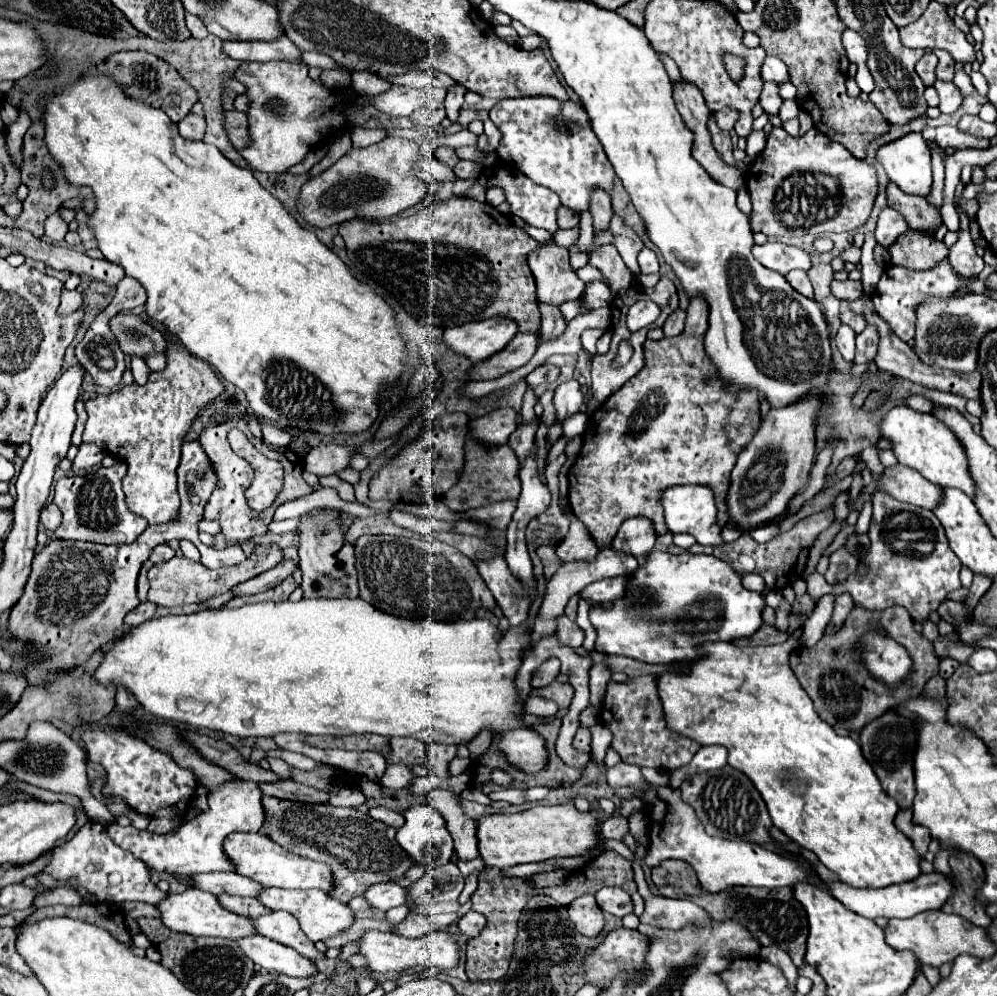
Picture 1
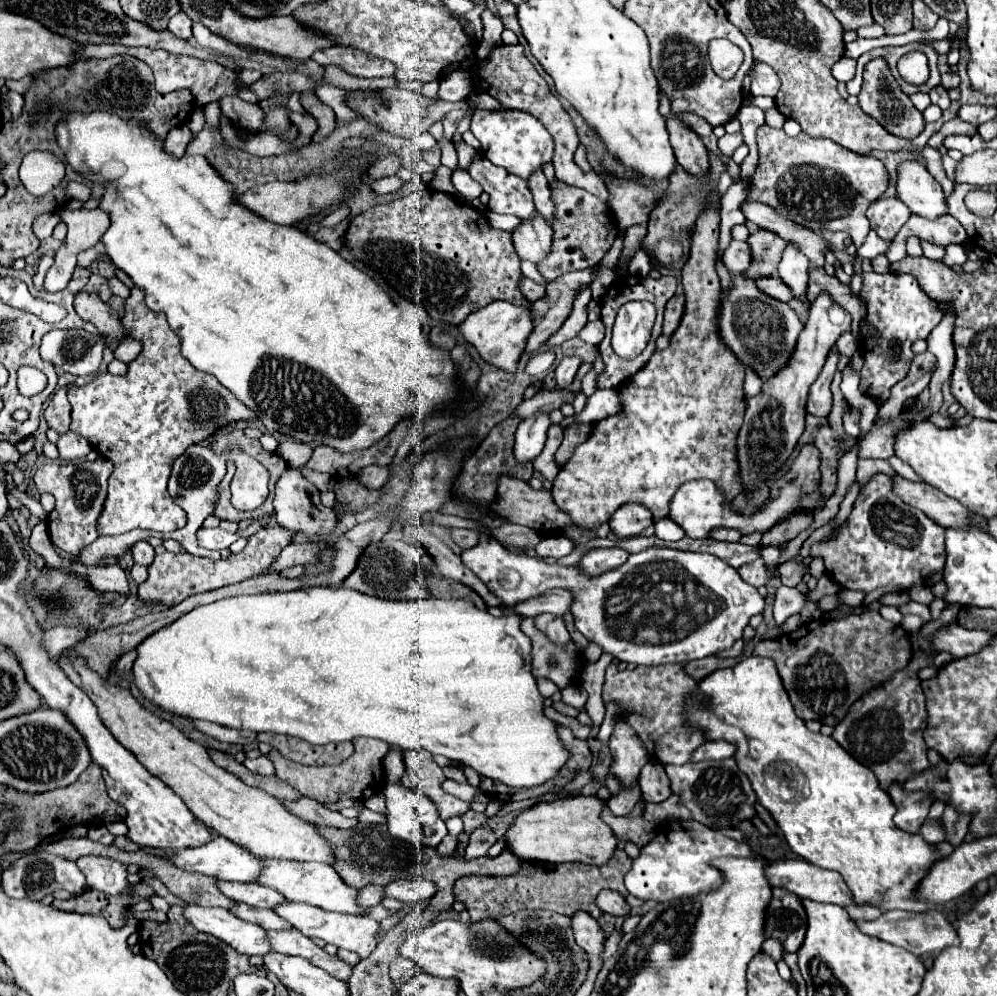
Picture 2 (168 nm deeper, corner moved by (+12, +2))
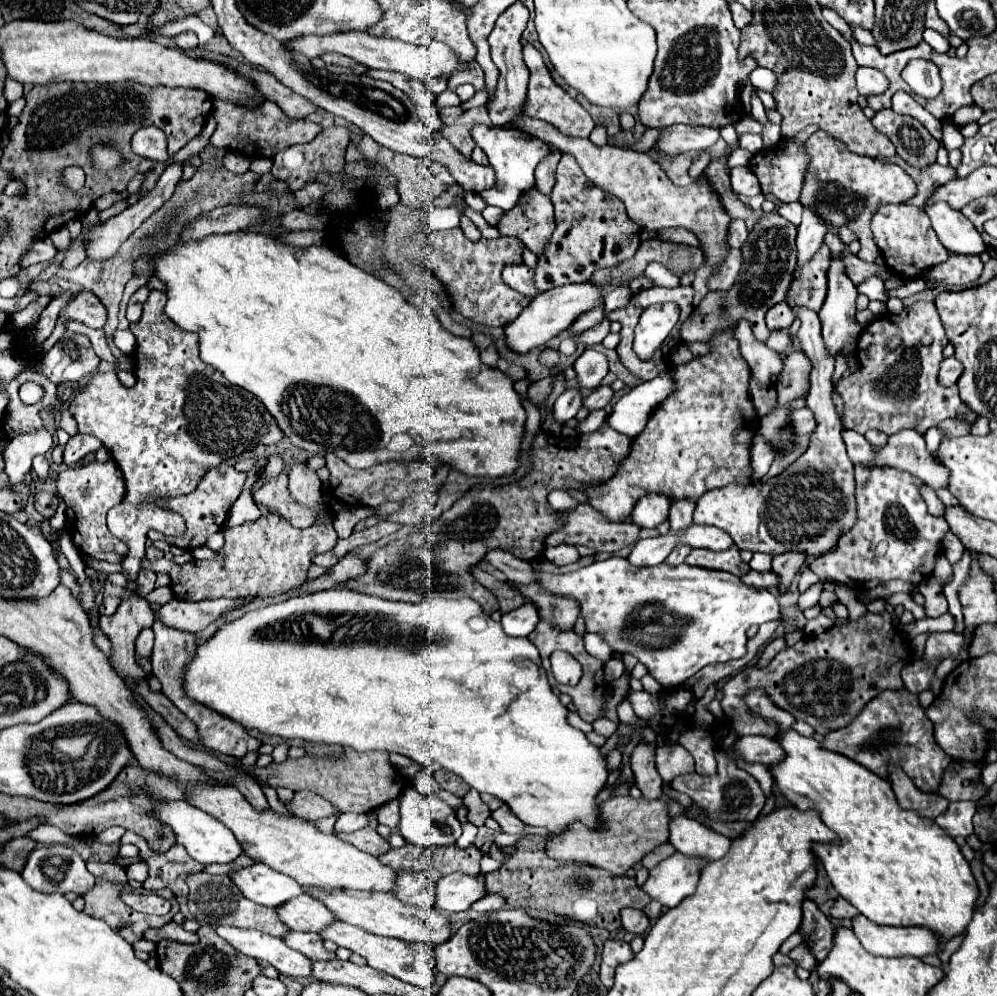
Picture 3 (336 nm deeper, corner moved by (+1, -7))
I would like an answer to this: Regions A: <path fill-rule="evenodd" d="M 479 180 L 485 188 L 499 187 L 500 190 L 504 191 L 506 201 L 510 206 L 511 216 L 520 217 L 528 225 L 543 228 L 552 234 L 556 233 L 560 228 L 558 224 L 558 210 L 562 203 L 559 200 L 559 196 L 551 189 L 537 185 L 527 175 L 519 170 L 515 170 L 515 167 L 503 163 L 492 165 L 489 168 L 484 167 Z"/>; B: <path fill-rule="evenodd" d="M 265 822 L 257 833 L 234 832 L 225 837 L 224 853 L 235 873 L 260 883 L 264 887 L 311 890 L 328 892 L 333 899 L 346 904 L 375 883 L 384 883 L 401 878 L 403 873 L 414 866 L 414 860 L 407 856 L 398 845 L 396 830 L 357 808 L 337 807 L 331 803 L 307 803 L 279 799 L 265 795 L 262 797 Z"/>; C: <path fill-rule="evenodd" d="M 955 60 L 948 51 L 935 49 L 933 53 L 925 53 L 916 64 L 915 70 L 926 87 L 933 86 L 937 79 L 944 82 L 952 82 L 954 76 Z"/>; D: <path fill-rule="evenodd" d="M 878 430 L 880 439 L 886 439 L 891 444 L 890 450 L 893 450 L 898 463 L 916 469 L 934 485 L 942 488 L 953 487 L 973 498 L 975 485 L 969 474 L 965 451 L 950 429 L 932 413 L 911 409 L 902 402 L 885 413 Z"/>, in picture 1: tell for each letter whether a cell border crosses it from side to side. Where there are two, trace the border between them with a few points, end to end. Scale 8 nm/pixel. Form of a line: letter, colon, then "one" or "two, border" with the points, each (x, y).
A: one
B: two, border (257, 832), (264, 833), (294, 854), (324, 862), (333, 877), (333, 883), (328, 892)
C: two, border (933, 52), (937, 58), (934, 66), (936, 78)
D: one

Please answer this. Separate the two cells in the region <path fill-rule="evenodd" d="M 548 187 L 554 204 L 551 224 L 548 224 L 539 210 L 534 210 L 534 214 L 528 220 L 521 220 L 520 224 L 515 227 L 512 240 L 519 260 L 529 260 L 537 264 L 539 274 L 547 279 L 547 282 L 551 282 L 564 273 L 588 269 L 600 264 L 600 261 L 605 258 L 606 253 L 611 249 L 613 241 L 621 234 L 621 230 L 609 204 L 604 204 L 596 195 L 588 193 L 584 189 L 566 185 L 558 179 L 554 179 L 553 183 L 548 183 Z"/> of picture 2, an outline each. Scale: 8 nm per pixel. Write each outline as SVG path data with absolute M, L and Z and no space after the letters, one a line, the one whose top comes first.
M558 179L548 183L548 187L554 204L553 221L550 224L553 228L553 237L546 260L542 260L536 266L539 274L547 279L547 282L551 282L564 273L600 264L611 249L613 241L621 234L621 230L609 204L604 204L596 195L566 185Z
M539 210L528 220L521 220L512 233L514 249L519 260L529 260L540 264L550 253L553 228L550 227L544 215Z

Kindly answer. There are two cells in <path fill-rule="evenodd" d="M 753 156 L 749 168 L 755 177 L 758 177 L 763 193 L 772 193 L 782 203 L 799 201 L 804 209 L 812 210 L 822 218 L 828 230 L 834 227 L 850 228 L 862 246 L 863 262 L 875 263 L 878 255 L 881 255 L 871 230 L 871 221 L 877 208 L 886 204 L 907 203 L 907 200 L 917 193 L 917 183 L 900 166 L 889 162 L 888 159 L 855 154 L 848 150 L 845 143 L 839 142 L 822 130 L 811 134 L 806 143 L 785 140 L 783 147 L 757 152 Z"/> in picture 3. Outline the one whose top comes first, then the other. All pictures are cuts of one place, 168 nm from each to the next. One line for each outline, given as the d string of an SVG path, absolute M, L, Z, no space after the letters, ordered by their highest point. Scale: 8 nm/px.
M822 130L815 131L808 137L806 143L803 143L803 149L807 157L807 166L799 194L800 204L804 209L814 211L819 218L822 218L828 230L832 230L834 227L838 227L838 229L842 227L850 228L858 238L857 240L860 241L860 246L862 246L863 262L875 263L878 255L881 255L878 245L874 242L871 230L871 221L875 212L877 212L877 208L886 204L907 203L907 200L912 199L917 193L917 183L909 174L906 174L905 170L889 162L888 159L870 158L855 154L848 150L845 143L839 142Z
M785 140L781 148L757 152L753 155L749 168L758 181L763 193L772 193L782 203L799 201L799 194L803 184L803 174L807 166L807 157L803 143Z

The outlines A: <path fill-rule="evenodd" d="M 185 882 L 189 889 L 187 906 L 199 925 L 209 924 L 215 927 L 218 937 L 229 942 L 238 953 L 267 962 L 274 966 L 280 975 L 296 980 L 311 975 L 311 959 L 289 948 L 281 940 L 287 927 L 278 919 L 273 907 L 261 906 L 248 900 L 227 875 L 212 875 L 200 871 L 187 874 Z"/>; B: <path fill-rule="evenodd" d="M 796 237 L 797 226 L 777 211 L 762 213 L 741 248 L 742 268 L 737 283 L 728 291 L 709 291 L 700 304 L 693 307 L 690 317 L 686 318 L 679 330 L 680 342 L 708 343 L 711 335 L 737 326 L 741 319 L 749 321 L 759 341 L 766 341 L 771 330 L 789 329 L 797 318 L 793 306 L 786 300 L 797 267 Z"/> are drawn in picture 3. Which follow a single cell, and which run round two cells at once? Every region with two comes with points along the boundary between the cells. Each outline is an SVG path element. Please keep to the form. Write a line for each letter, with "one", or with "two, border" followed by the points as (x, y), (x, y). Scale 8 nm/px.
A: two, border (215, 927), (220, 924), (236, 925), (238, 927), (258, 929), (280, 937)
B: two, border (785, 299), (775, 303), (764, 314), (764, 321), (769, 330)

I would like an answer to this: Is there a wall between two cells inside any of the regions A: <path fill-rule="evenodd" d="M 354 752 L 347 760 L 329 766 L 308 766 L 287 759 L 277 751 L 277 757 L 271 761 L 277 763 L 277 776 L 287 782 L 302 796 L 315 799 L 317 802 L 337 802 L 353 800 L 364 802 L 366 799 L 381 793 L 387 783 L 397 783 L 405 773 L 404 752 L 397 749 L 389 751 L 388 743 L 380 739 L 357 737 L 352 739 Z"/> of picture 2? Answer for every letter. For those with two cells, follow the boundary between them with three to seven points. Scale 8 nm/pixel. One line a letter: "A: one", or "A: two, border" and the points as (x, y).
A: two, border (388, 750), (382, 759), (383, 771), (387, 782)

